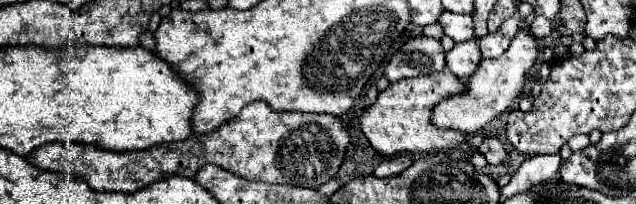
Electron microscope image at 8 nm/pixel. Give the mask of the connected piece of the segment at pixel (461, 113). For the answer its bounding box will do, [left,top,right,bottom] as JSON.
[432,29,538,133]

